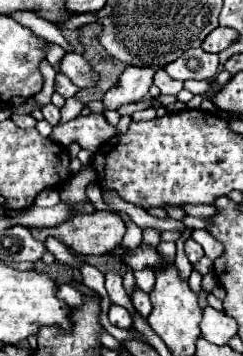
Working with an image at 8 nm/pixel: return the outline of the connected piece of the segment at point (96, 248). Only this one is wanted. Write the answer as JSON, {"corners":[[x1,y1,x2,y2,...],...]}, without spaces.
{"corners":[[97,211,93,215,75,215,71,221,55,227,31,227,31,233,41,243,45,243,47,237,55,237,77,255,105,255,121,243,125,223,115,213]]}

